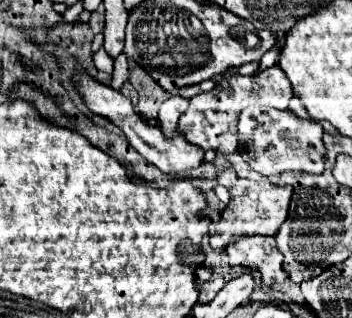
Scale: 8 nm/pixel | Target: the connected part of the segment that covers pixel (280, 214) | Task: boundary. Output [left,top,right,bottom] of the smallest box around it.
[216,179,292,241]

